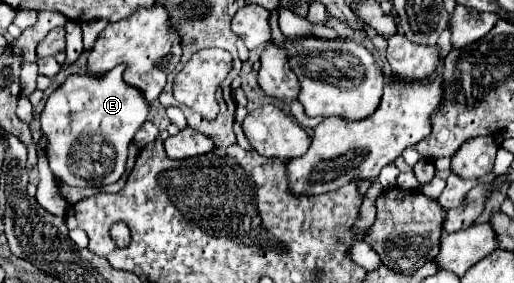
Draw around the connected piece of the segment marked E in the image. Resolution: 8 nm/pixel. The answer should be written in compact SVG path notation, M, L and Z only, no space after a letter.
M119 64L103 76L71 74L47 98L41 112L41 130L49 140L47 158L53 174L69 186L99 188L117 182L125 172L127 146L149 114L149 102L143 92L123 82L125 68Z

